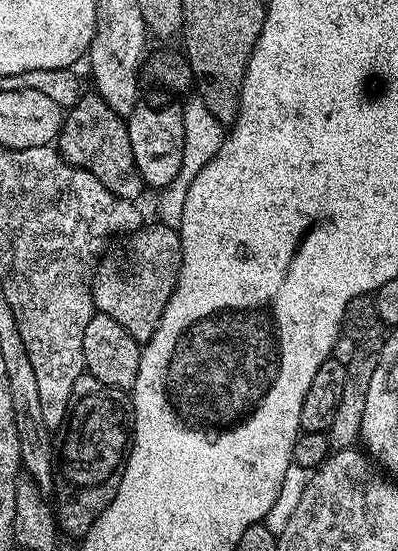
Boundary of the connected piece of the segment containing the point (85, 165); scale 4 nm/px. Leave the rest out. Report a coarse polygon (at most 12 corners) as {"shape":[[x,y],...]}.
{"shape":[[96,92],[64,111],[55,149],[140,199],[126,119]]}

